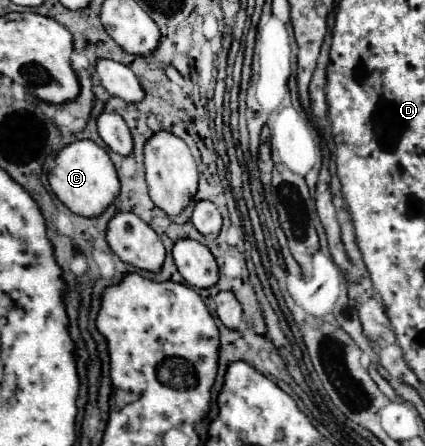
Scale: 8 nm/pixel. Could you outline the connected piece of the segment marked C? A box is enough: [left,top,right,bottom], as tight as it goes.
[49,140,119,218]

